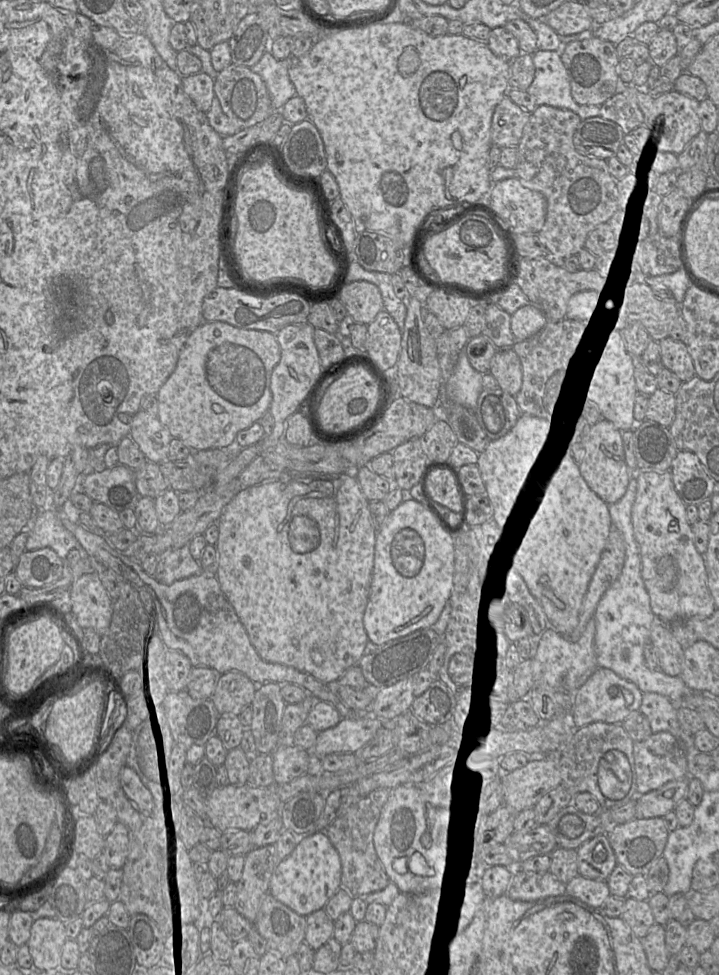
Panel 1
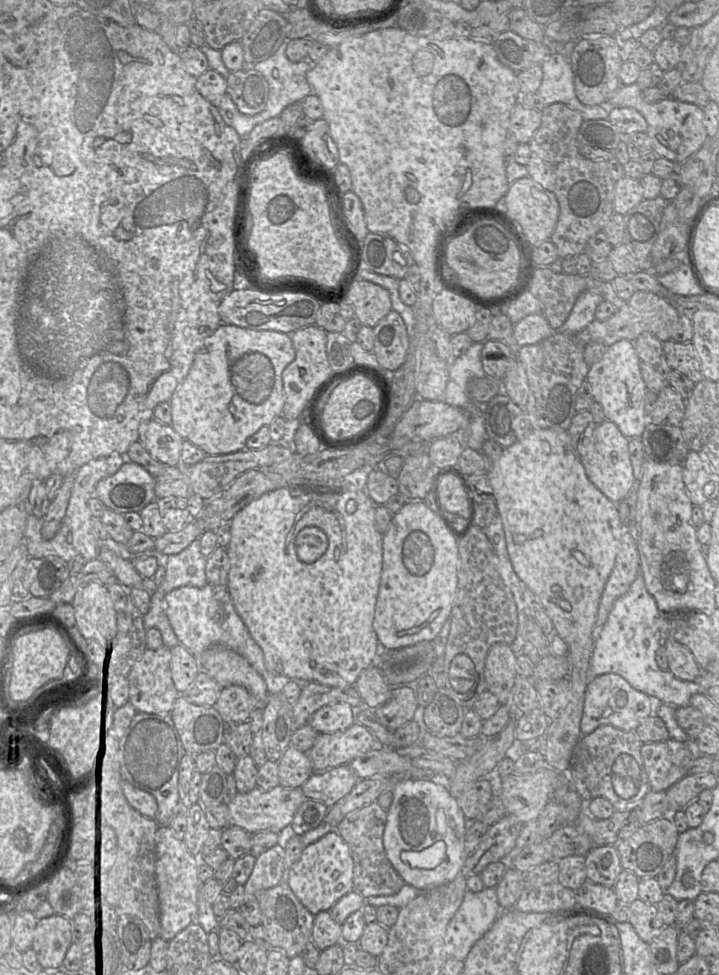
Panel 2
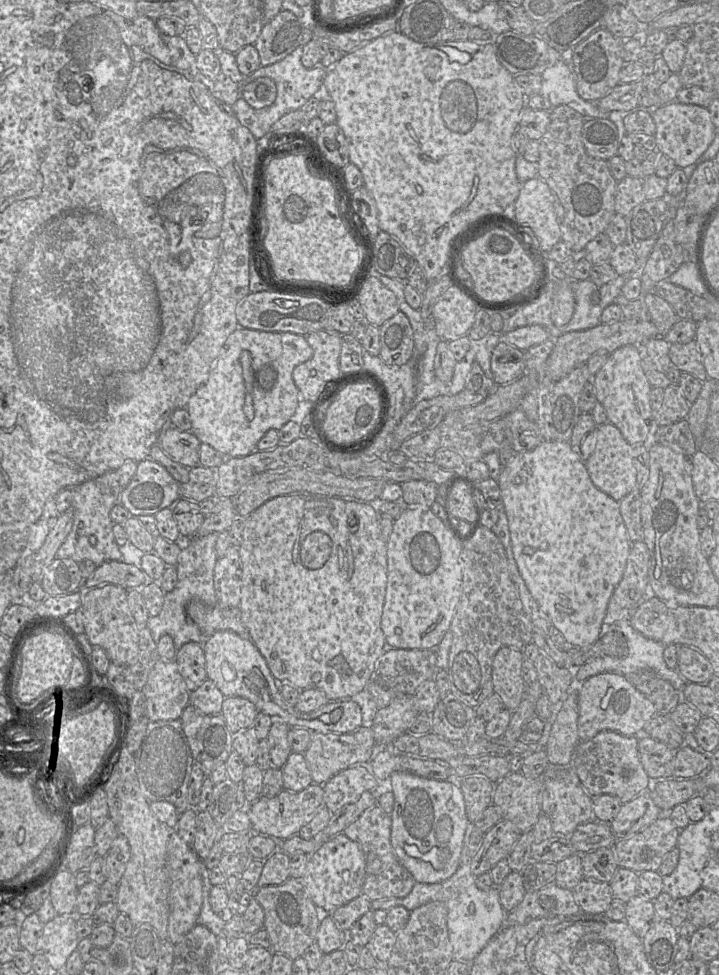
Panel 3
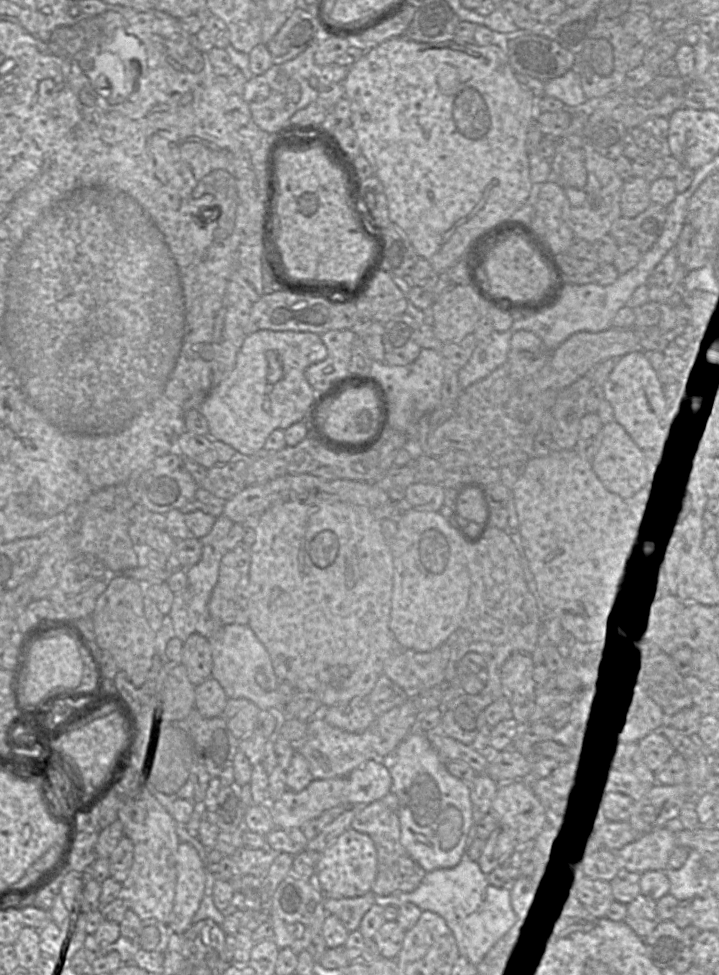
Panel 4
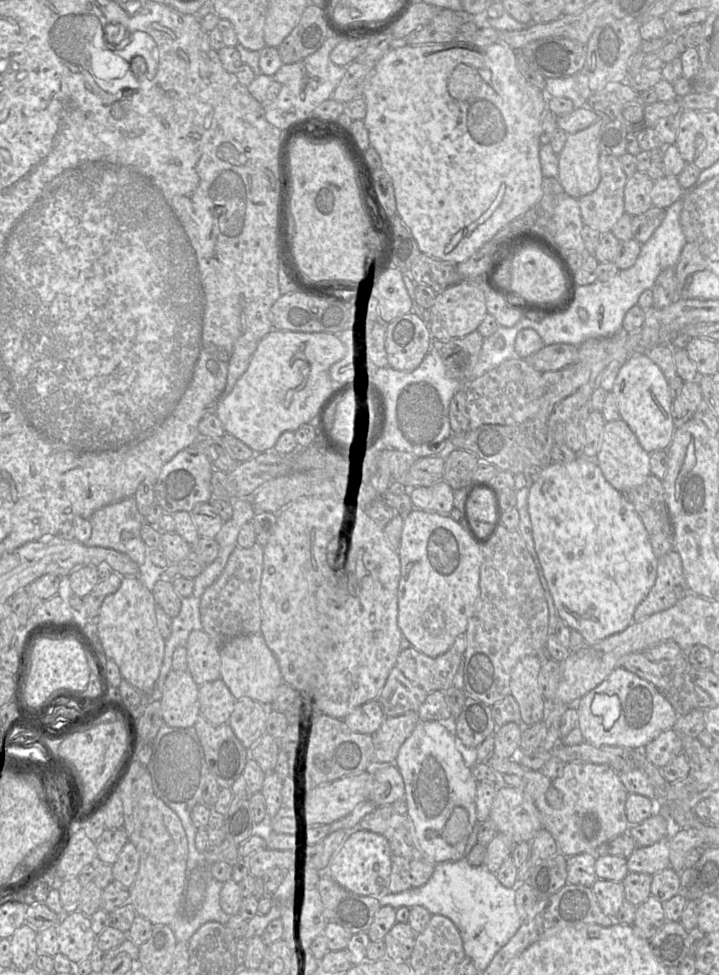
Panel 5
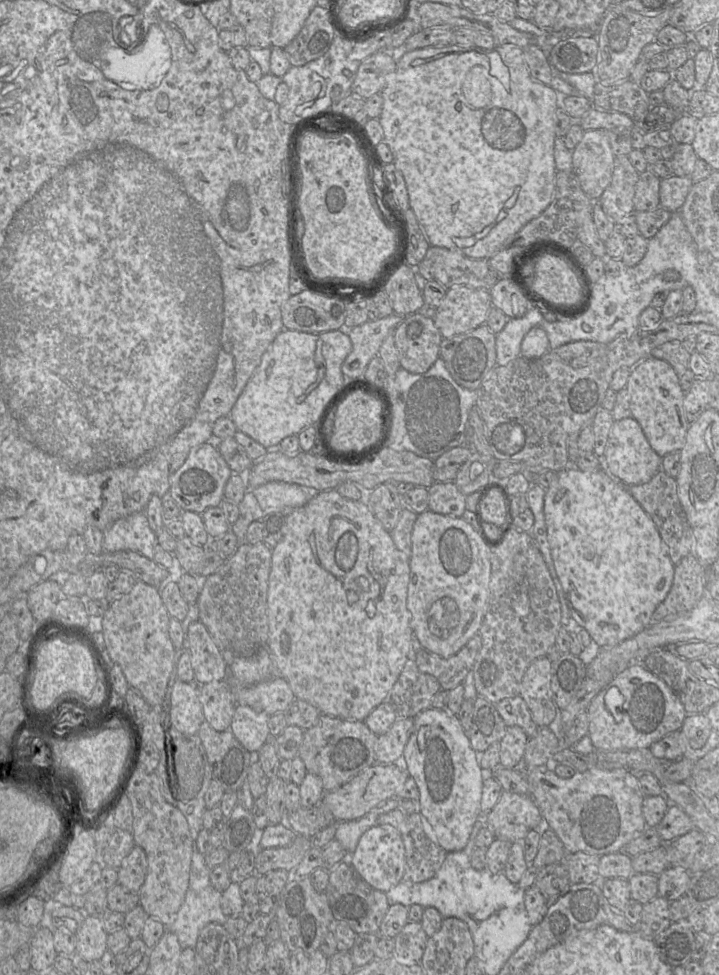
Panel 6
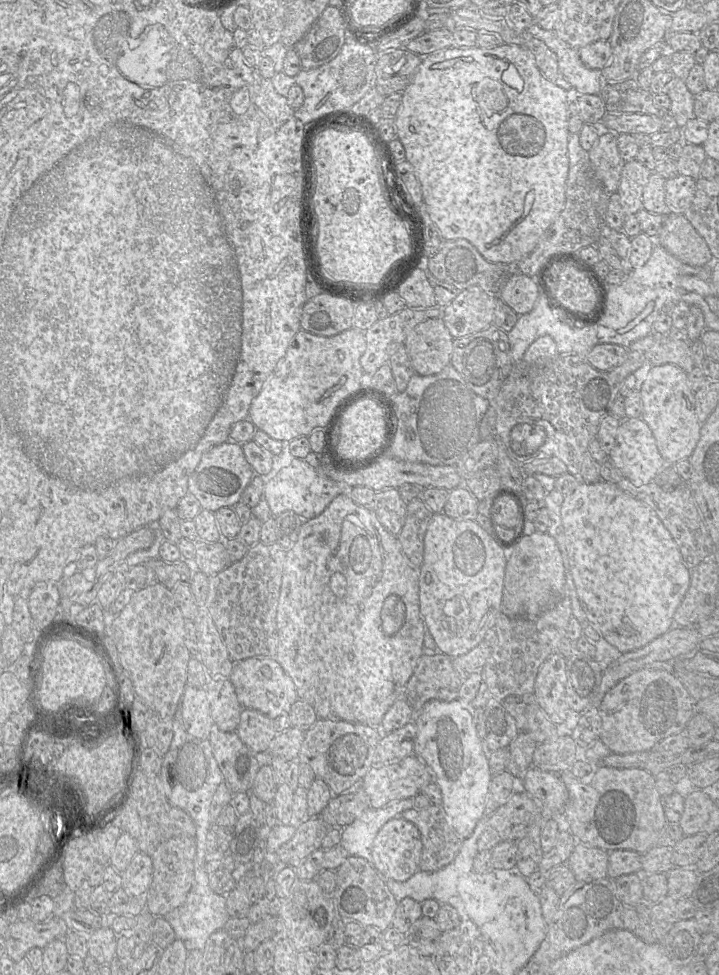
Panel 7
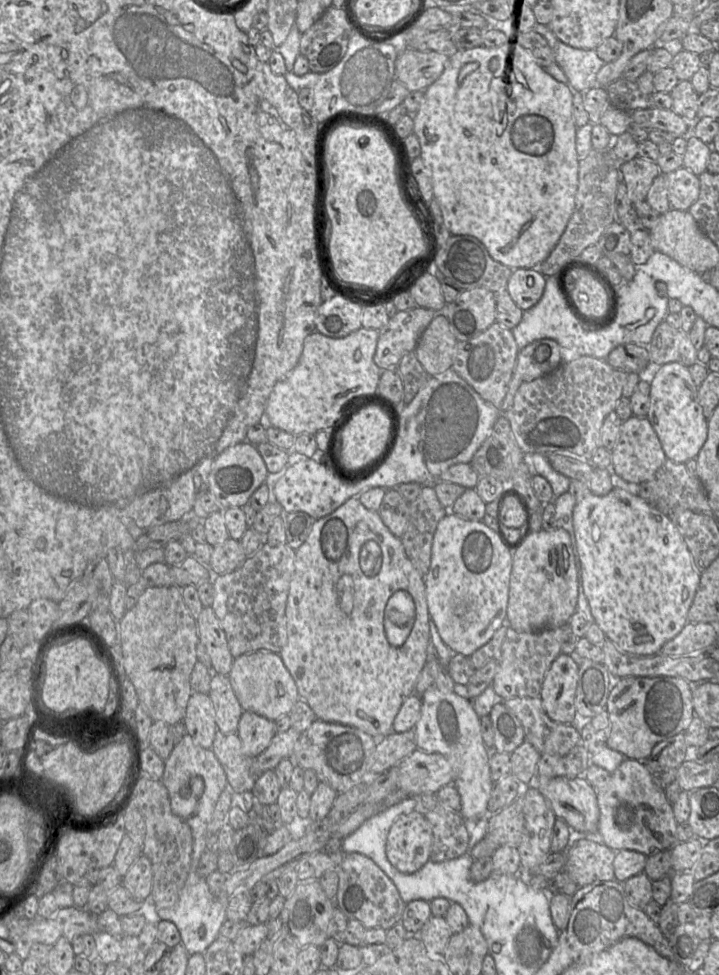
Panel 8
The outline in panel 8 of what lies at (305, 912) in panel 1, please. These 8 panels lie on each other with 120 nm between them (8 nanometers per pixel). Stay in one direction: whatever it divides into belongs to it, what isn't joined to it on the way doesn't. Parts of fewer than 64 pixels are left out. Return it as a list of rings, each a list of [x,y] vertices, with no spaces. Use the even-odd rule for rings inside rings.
[[[412,811],[391,825],[385,853],[391,865],[403,874],[413,874],[429,860],[432,829],[423,813]]]

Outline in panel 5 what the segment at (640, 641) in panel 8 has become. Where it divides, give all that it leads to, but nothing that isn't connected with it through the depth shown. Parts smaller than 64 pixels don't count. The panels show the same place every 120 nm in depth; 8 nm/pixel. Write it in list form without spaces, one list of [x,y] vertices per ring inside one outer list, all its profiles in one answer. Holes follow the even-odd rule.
[[[582,454],[571,462],[552,462],[541,469],[538,478],[529,487],[528,513],[531,522],[534,547],[541,569],[553,598],[557,615],[573,630],[578,631],[586,643],[599,642],[615,633],[625,630],[634,621],[633,615],[638,605],[646,598],[657,577],[658,557],[655,555],[647,530],[634,506],[625,494],[616,490],[603,476],[594,459]]]

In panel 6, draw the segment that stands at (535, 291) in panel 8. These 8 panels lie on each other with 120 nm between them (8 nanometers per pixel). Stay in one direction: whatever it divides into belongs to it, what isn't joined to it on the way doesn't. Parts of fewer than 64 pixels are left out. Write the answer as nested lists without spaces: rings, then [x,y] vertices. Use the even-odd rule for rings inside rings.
[[[518,276],[500,278],[489,293],[492,306],[502,310],[510,319],[521,318],[534,304]]]

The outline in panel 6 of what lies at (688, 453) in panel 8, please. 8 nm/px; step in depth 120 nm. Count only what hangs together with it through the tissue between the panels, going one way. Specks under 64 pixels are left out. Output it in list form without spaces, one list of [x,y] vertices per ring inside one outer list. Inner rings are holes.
[[[647,357],[631,369],[625,389],[629,395],[631,417],[641,426],[654,452],[660,457],[680,452],[690,424],[683,406],[685,394],[673,367],[664,360]]]

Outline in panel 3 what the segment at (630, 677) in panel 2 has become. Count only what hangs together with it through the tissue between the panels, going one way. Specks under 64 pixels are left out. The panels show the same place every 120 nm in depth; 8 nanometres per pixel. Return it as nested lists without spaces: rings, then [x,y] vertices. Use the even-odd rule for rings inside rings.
[[[632,612],[623,614],[623,616],[620,619],[618,619],[614,624],[612,624],[609,627],[604,627],[604,631],[617,631],[621,632],[625,636],[629,648],[627,656],[625,657],[603,656],[592,659],[591,661],[582,665],[578,669],[574,670],[575,682],[584,682],[585,680],[588,680],[589,678],[601,673],[619,673],[621,675],[626,676],[641,669],[652,669],[661,678],[670,682],[675,689],[683,691],[687,682],[679,674],[678,671],[669,669],[663,659],[663,653],[666,645],[661,642],[649,639],[646,636],[639,633],[638,631],[636,631],[631,626],[631,618],[632,618]]]

